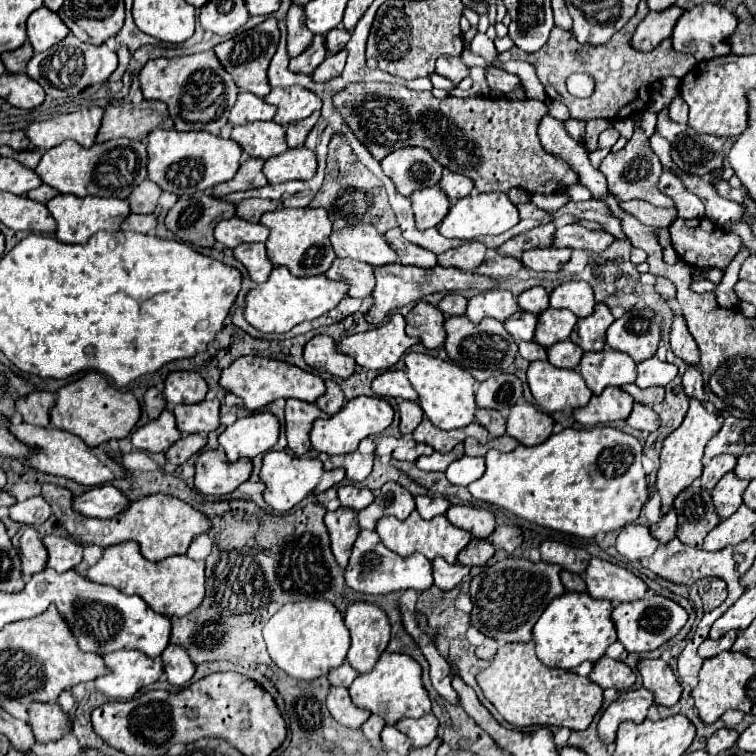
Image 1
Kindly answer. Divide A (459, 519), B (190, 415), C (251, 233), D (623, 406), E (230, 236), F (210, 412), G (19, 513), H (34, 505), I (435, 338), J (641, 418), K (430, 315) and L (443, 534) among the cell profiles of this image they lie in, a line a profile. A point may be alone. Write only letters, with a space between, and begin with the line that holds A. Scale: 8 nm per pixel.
A
B F
C E
D
G H
I K
J
L

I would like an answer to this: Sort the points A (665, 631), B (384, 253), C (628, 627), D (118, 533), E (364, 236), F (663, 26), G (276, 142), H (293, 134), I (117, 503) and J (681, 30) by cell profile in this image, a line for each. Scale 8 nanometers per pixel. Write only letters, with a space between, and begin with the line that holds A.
A C
B E
D
F
G
H
I
J

